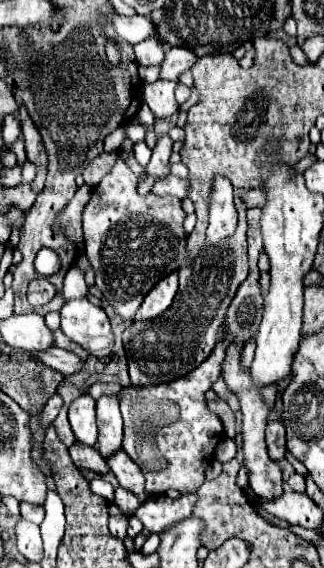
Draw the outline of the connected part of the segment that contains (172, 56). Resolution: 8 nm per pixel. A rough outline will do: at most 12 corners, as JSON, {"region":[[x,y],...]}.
{"region":[[171,48],[161,64],[161,78],[177,80],[195,64],[187,48]]}

